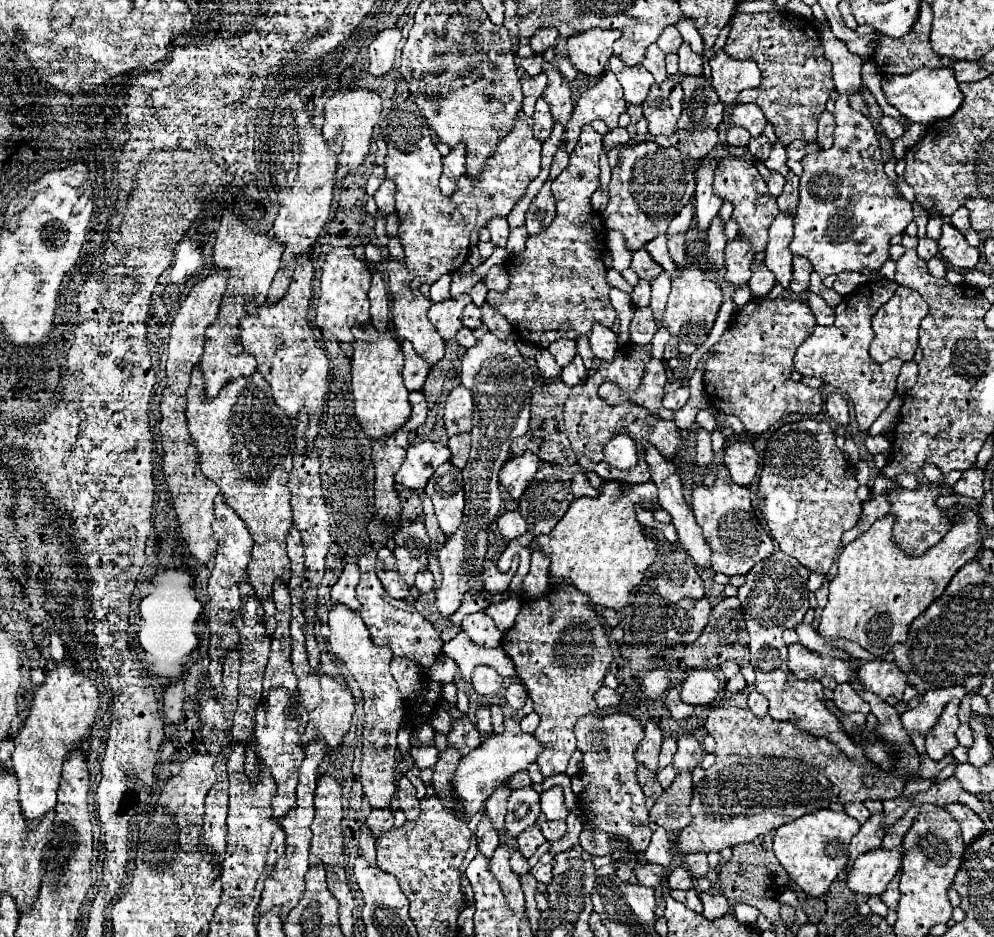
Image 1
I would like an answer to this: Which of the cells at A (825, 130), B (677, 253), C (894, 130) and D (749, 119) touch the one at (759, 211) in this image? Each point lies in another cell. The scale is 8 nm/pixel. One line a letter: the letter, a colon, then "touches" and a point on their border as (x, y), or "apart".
A: apart
B: apart
C: apart
D: apart

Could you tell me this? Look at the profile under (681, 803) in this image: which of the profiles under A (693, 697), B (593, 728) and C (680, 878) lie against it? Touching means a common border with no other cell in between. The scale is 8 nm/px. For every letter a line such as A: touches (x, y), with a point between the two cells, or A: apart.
A: apart
B: touches (648, 822)
C: apart

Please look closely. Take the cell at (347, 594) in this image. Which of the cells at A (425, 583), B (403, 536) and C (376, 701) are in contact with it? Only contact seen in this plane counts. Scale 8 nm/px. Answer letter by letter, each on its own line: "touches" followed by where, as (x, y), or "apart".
A: apart
B: apart
C: touches (346, 606)

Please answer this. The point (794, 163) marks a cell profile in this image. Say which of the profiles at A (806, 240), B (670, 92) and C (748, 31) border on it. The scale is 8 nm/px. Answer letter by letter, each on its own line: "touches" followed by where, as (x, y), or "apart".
A: touches (803, 159)
B: apart
C: touches (801, 140)

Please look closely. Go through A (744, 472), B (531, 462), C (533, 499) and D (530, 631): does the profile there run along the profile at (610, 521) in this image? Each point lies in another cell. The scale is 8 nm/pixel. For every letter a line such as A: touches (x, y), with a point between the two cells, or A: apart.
A: apart
B: apart
C: touches (554, 526)
D: touches (580, 591)

